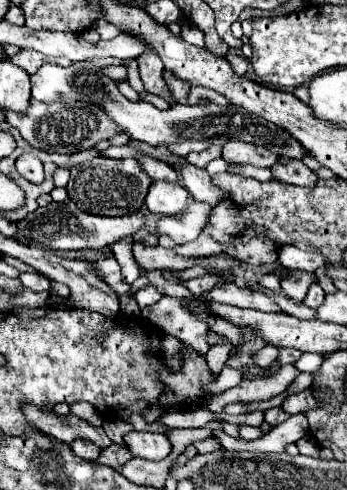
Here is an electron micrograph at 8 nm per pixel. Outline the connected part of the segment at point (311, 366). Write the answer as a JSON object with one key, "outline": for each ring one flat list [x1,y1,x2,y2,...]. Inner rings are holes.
{"outline":[[303,354,303,356,299,356,299,360,293,366,299,372,315,372,317,366,321,366,321,358,323,358,323,354]]}

